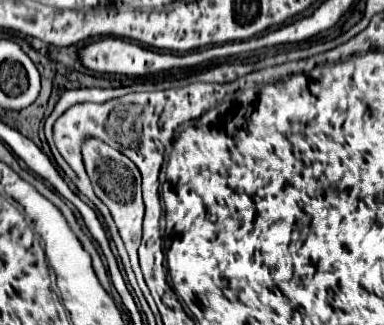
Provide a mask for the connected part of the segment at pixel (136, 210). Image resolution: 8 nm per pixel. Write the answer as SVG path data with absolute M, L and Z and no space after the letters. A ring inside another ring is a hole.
M85 138L81 152L83 152L81 156L83 156L85 170L95 188L95 194L109 208L109 212L119 228L119 234L123 238L123 244L129 252L133 272L137 276L141 276L139 260L137 260L137 248L141 242L141 222L143 222L143 214L145 214L145 206L143 206L143 198L141 198L141 174L139 174L137 166L125 154L107 146L99 138Z

